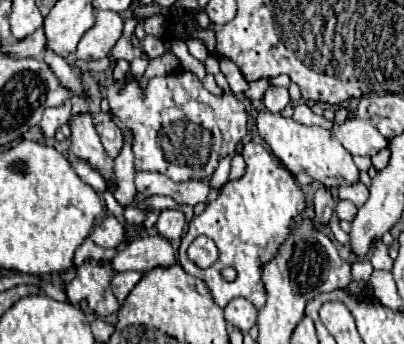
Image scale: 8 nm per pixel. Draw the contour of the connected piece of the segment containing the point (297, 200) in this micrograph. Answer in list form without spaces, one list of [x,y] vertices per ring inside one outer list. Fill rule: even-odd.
[[[247,142],[241,154],[247,164],[245,174],[235,182],[229,180],[221,188],[219,198],[207,204],[205,212],[189,222],[189,232],[183,236],[179,246],[179,260],[187,274],[199,274],[207,282],[213,300],[221,308],[225,308],[229,300],[243,296],[253,302],[257,310],[261,310],[267,302],[267,292],[261,280],[263,264],[267,264],[277,254],[277,248],[289,238],[293,220],[307,208],[307,196],[295,184],[295,178],[283,166],[283,162],[261,144]],[[197,236],[209,236],[219,248],[219,260],[201,272],[197,272],[197,266],[187,258],[187,248]],[[225,266],[235,266],[239,270],[239,278],[235,282],[223,282],[221,268]]]

